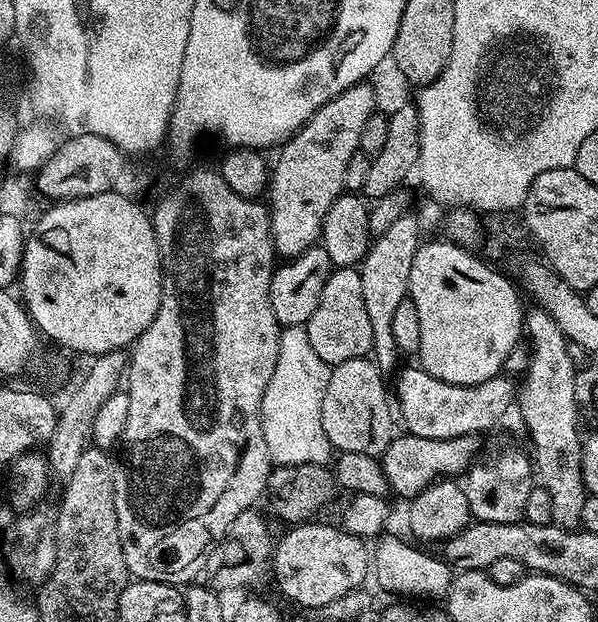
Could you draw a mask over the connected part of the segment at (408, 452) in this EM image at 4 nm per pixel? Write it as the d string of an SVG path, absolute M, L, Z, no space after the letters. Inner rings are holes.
M406 432L405 437L394 436L387 451L381 454L379 460L387 475L390 490L394 494L412 499L433 484L442 479L453 479L464 474L469 466L474 464L477 453L476 436L456 437L455 439L423 439L414 433Z

